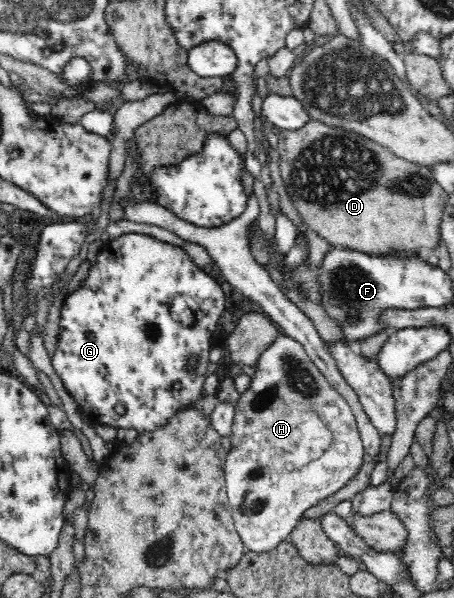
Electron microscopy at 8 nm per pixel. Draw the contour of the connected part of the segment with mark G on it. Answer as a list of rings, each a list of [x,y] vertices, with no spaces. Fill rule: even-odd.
[[[126,233],[117,239],[109,240],[100,247],[95,261],[90,262],[87,277],[79,287],[73,292],[66,294],[64,305],[61,311],[61,327],[59,329],[57,349],[51,355],[51,363],[57,375],[63,380],[63,386],[79,405],[82,415],[99,425],[107,425],[117,429],[135,429],[138,434],[143,435],[145,431],[156,431],[159,427],[165,427],[177,413],[191,408],[197,401],[205,399],[205,382],[207,381],[207,371],[211,365],[211,339],[214,338],[214,331],[217,330],[219,319],[225,311],[225,294],[221,288],[221,282],[203,271],[191,256],[183,250],[183,247],[163,242],[151,235],[144,233]],[[197,355],[200,365],[197,371],[185,371],[187,357]],[[117,403],[123,403],[126,407],[124,416],[117,416],[113,410]]]

